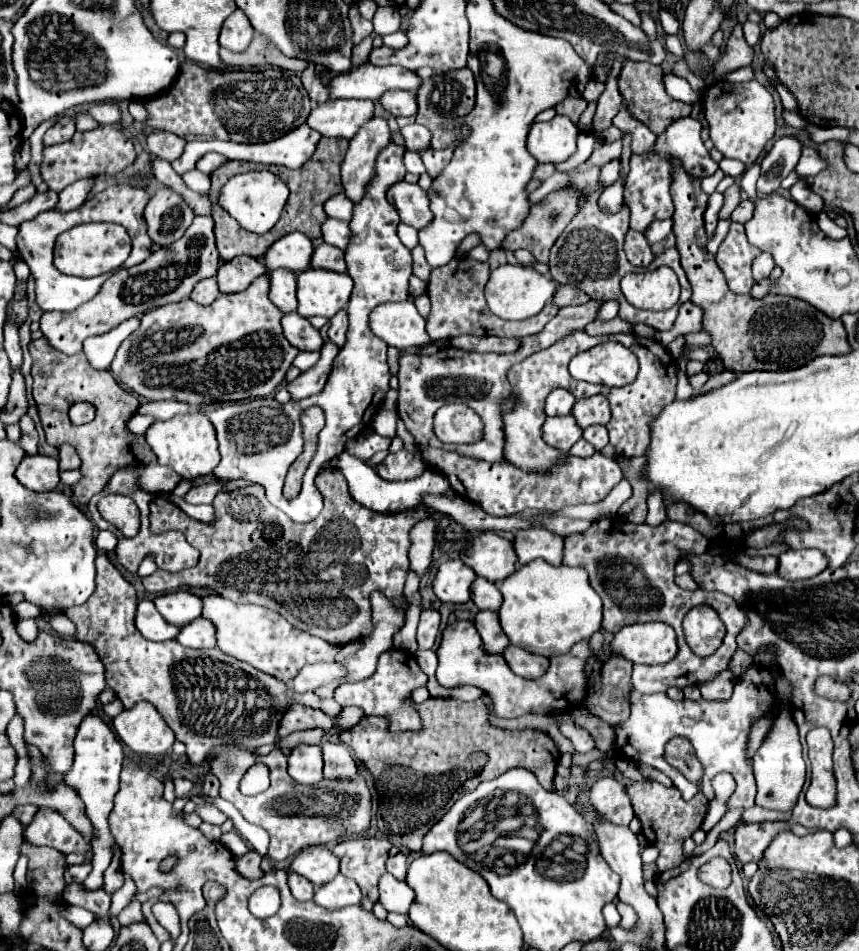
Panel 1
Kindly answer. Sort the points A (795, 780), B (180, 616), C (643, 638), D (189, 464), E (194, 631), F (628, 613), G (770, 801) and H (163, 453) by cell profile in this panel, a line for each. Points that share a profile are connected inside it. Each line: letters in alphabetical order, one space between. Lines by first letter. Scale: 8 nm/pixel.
A G
B
C
D H
E
F

